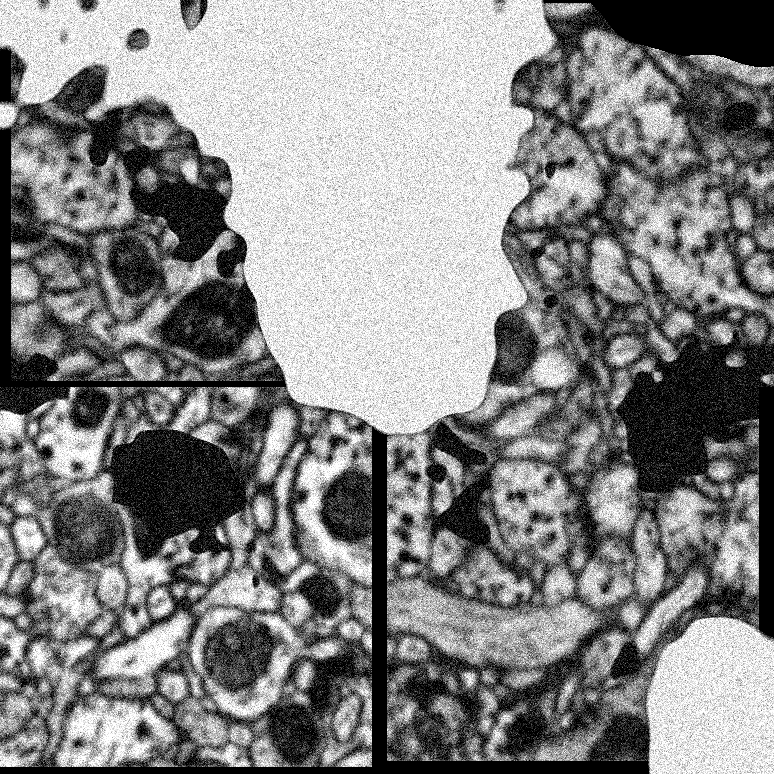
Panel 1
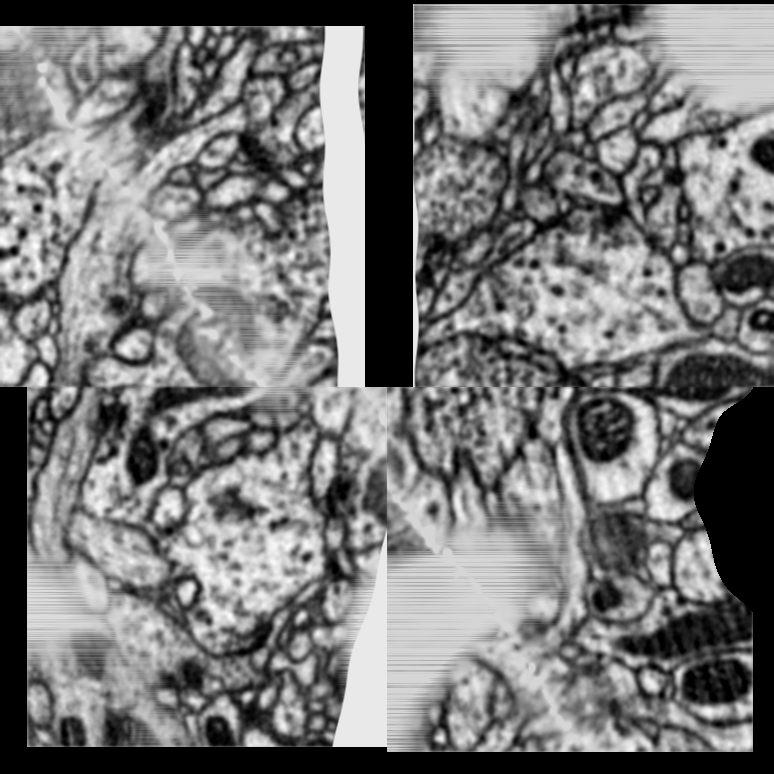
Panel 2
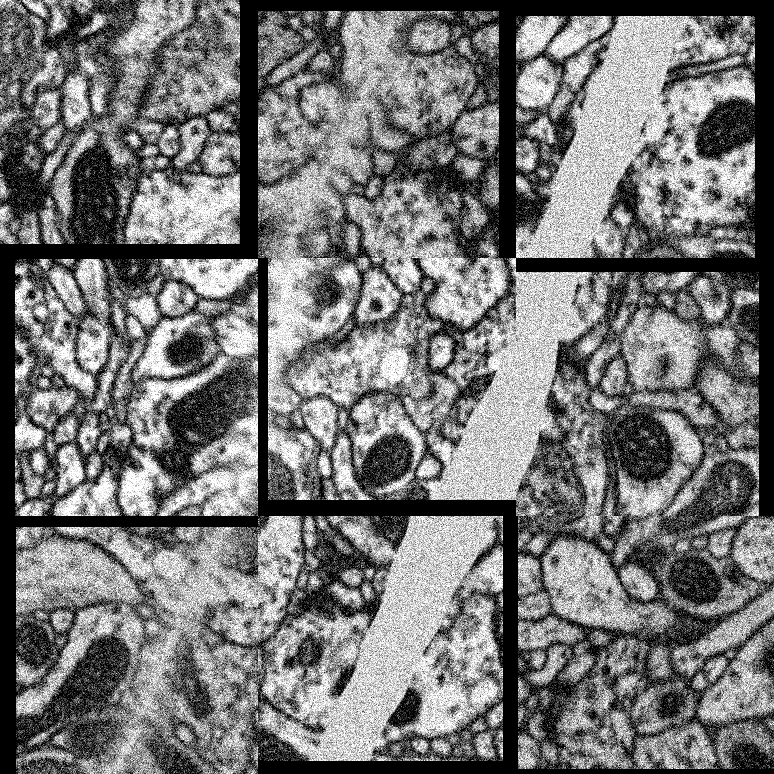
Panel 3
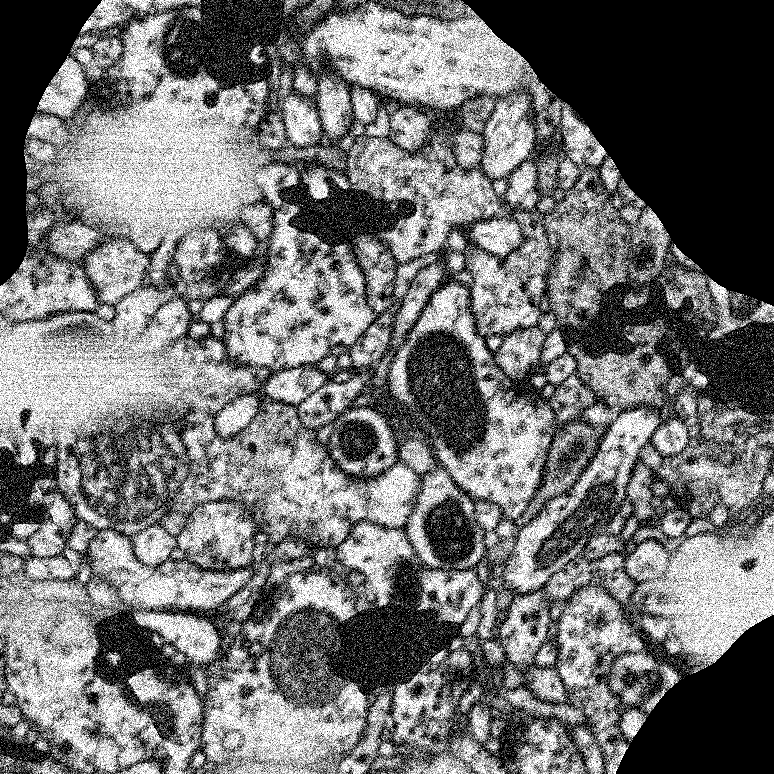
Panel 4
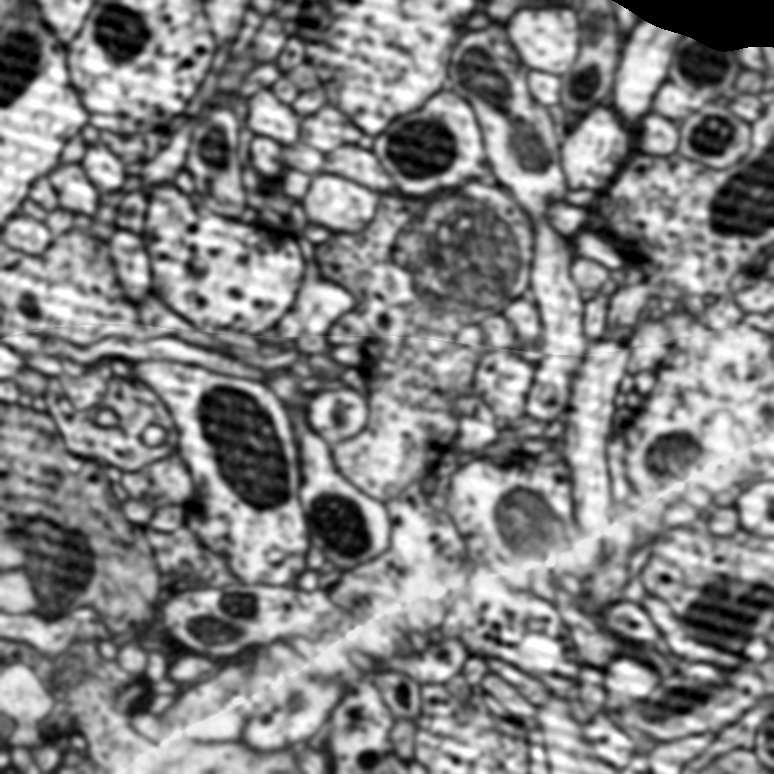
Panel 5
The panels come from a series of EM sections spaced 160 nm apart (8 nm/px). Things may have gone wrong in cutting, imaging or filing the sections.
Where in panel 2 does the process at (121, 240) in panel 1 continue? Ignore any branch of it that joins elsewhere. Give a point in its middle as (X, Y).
(696, 291)

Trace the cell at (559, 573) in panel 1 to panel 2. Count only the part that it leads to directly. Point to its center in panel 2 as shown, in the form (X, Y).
(169, 507)

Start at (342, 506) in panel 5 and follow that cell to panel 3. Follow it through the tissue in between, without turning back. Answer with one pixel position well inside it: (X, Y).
(179, 345)

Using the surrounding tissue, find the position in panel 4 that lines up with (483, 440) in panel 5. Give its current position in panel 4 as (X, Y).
(281, 567)

